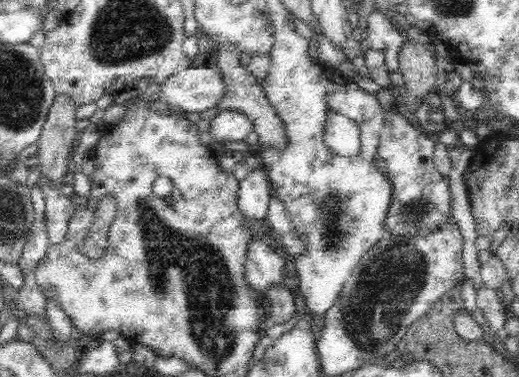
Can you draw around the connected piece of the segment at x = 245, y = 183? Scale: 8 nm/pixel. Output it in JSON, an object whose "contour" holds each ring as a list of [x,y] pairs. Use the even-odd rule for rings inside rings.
{"contour":[[[259,165],[239,183],[239,211],[247,223],[263,223],[271,205],[271,181],[265,169]]]}

